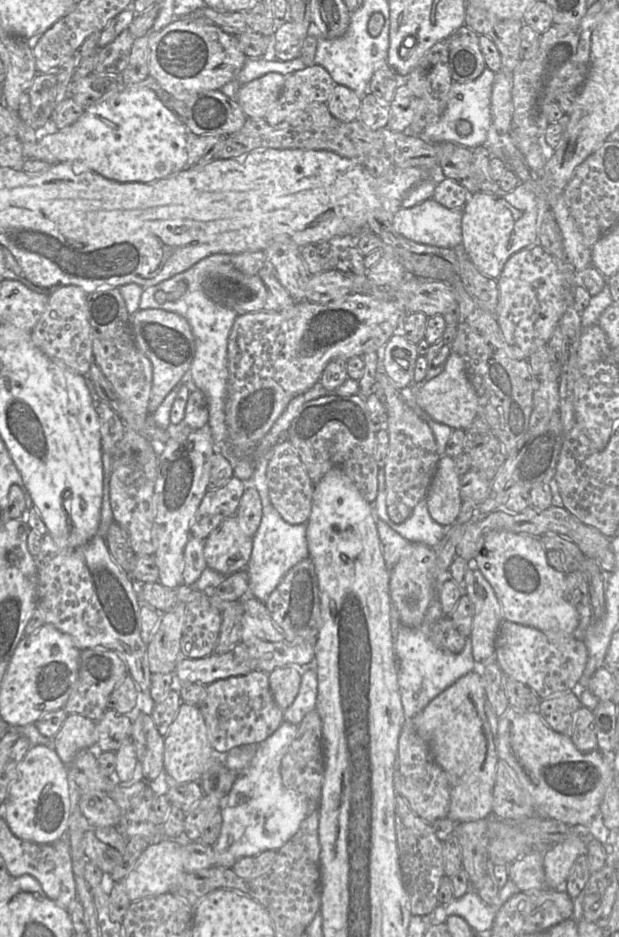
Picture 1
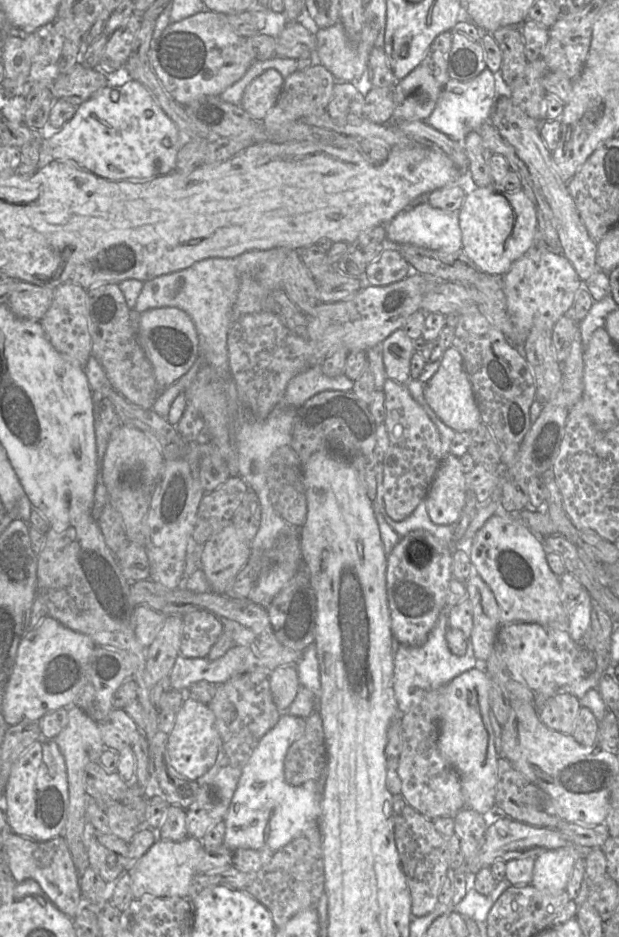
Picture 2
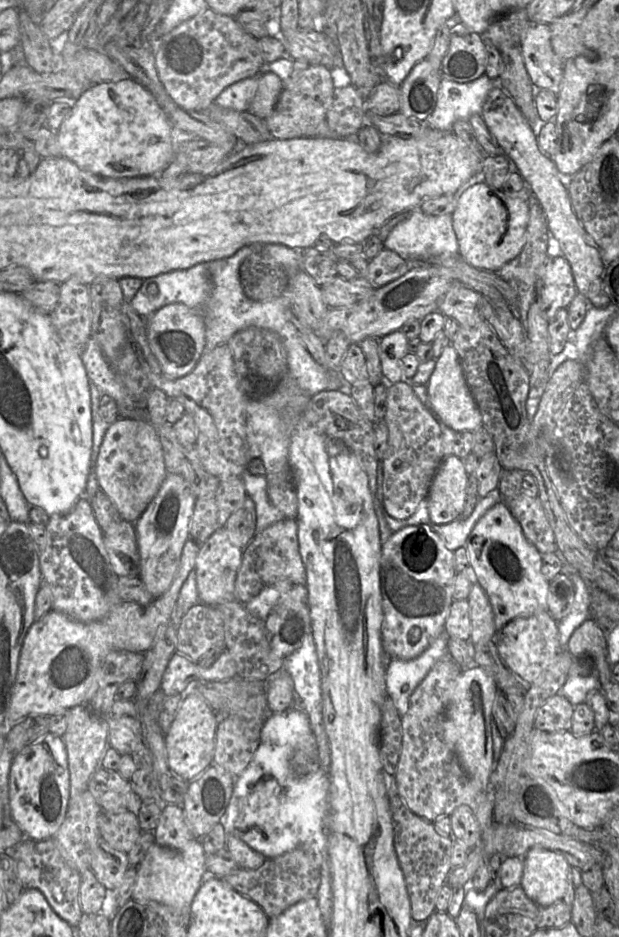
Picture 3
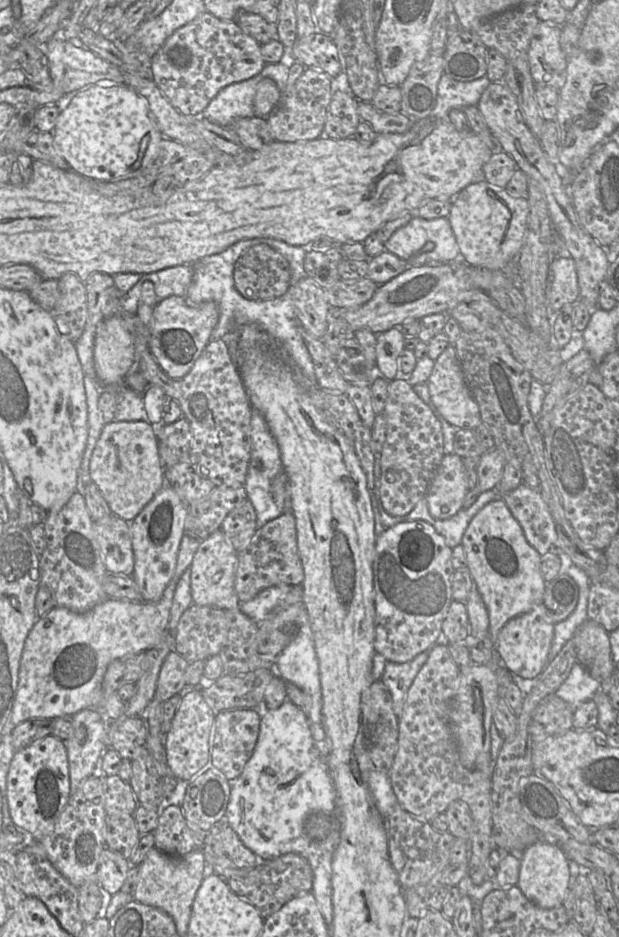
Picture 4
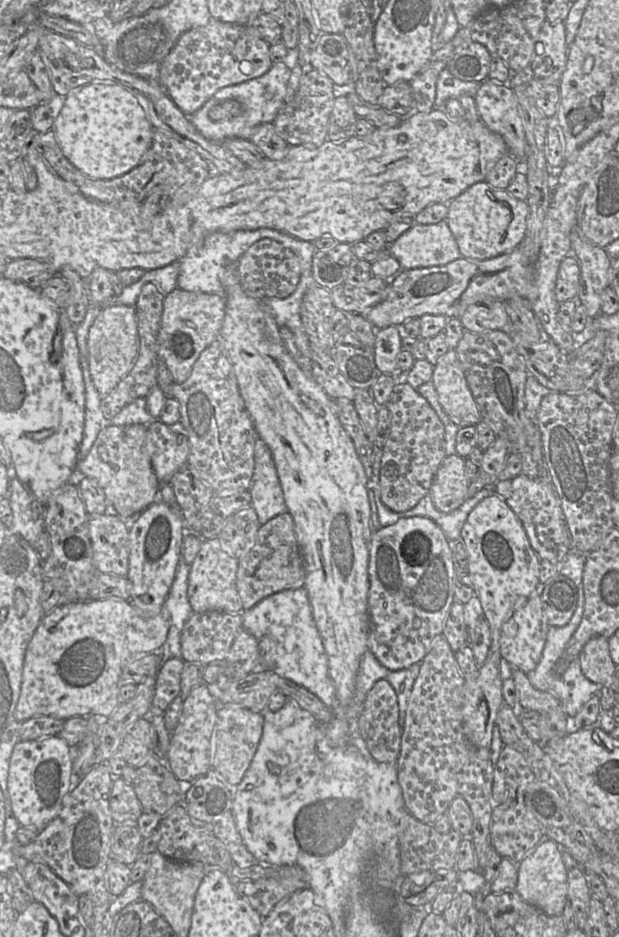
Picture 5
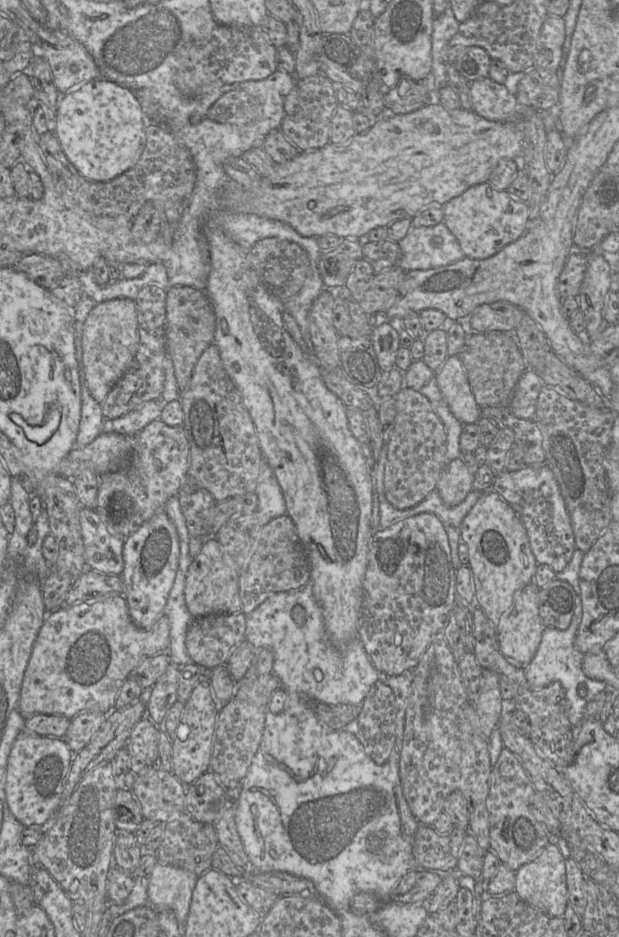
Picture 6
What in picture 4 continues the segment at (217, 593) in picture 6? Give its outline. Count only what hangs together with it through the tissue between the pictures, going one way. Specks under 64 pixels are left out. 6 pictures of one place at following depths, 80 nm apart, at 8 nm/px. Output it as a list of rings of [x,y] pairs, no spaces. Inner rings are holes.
[[[222,530],[216,531],[200,541],[189,567],[193,604],[223,610],[238,609],[241,604],[234,588],[237,567],[238,552],[232,547]]]

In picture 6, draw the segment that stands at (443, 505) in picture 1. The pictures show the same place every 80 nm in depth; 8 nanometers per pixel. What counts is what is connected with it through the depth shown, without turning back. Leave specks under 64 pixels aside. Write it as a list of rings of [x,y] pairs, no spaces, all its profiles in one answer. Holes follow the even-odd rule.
[[[461,458],[449,462],[437,482],[436,490],[443,503],[449,507],[460,504],[473,490],[474,474],[471,474]]]

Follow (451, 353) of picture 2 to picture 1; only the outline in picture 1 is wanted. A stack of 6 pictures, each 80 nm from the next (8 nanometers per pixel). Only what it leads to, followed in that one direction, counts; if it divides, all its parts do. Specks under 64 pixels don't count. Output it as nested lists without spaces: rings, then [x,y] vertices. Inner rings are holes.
[[[451,352],[444,364],[444,370],[425,383],[416,385],[417,404],[436,422],[453,429],[466,430],[478,416],[477,396],[470,382],[463,359]]]

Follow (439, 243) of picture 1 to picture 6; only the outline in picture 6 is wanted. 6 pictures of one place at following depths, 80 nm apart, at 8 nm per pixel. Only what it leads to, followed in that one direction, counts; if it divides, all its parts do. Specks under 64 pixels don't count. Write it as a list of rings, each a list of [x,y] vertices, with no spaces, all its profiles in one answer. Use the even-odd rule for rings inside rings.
[[[443,221],[434,226],[421,227],[415,227],[411,222],[411,227],[408,233],[404,236],[404,238],[398,241],[398,244],[402,255],[399,263],[394,263],[394,265],[399,265],[404,271],[426,270],[453,264],[464,257],[467,257],[462,251],[457,238],[450,232]],[[435,237],[442,238],[441,245],[434,244]]]

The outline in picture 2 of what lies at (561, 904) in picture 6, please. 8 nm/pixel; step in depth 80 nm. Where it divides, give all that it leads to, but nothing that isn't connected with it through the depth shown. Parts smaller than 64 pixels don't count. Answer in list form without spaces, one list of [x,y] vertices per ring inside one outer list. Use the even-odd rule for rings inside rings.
[[[568,846],[541,854],[534,860],[531,886],[552,896],[564,892],[581,852]]]

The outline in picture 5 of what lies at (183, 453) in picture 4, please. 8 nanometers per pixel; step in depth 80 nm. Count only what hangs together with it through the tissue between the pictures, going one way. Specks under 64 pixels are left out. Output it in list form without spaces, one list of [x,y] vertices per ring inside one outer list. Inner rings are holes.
[[[154,420],[147,425],[147,449],[159,482],[169,483],[172,476],[187,465],[189,440],[181,421],[167,425]]]

